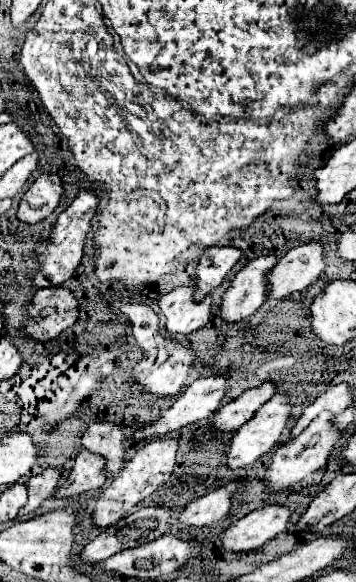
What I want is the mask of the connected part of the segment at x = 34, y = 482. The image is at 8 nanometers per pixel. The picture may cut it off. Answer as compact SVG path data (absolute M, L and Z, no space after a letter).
M46 468L40 474L32 476L28 480L28 502L20 510L20 516L28 514L28 512L34 512L42 504L42 500L50 498L58 488L60 478L62 478L62 474L56 468Z

